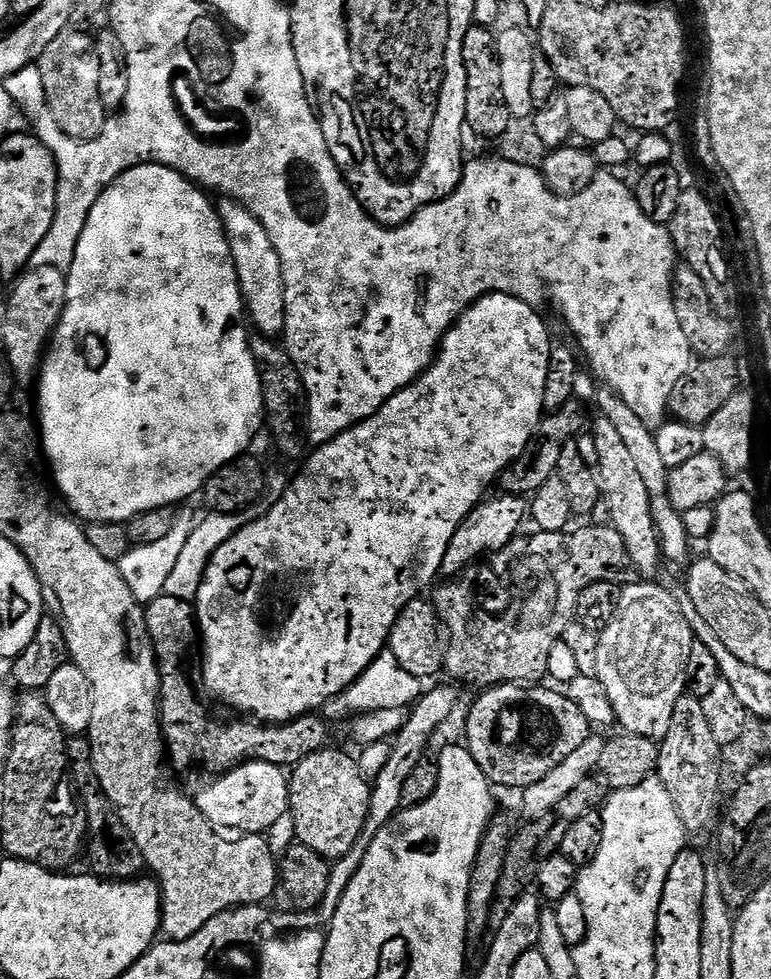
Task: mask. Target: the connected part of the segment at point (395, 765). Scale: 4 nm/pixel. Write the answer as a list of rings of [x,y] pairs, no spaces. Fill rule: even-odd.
[[[432,688],[429,692],[427,689],[420,699],[407,709],[406,722],[400,733],[391,741],[386,766],[383,766],[382,772],[371,781],[372,793],[370,794],[370,810],[366,818],[366,826],[362,830],[362,834],[358,834],[358,842],[354,842],[352,849],[343,858],[332,864],[332,877],[330,886],[326,886],[326,898],[322,898],[322,902],[313,912],[287,910],[288,912],[278,913],[272,920],[274,927],[288,928],[284,930],[320,930],[331,925],[334,914],[342,902],[342,894],[346,894],[346,886],[350,886],[354,874],[358,874],[358,866],[362,866],[362,858],[366,858],[366,850],[370,850],[370,842],[374,842],[377,834],[383,828],[389,827],[393,823],[394,817],[401,811],[402,786],[406,786],[406,778],[410,778],[410,770],[414,770],[414,766],[418,766],[426,759],[424,747],[431,742],[432,735],[451,718],[455,708],[456,692],[454,689]]]

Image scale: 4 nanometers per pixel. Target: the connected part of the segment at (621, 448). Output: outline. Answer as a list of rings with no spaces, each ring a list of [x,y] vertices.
[[[598,416],[595,419],[592,426],[594,434],[592,442],[596,454],[594,462],[595,465],[596,462],[598,464],[596,473],[600,481],[605,509],[608,508],[609,523],[618,530],[618,534],[621,534],[635,571],[639,575],[640,573],[644,575],[641,577],[645,579],[655,579],[660,564],[662,565],[662,555],[658,534],[653,524],[650,496],[631,453],[627,451],[623,439],[618,435],[618,430],[604,417]]]

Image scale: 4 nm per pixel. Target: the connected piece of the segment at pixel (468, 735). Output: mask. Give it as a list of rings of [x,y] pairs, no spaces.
[[[499,684],[486,688],[468,712],[463,743],[489,784],[497,789],[534,786],[588,740],[590,725],[586,714],[563,691],[544,687]]]

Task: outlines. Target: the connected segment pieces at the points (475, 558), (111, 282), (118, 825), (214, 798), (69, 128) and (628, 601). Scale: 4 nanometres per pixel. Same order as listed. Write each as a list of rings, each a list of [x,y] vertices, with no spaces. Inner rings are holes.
[[[496,494],[476,505],[476,509],[461,524],[454,538],[450,538],[450,546],[446,546],[446,558],[442,558],[440,576],[455,578],[467,568],[483,561],[489,554],[499,548],[505,548],[511,540],[516,539],[521,531],[520,523],[530,516],[530,504],[525,497]]]
[[[143,164],[137,168],[126,170],[119,176],[114,183],[109,186],[104,193],[94,202],[90,214],[86,218],[86,230],[82,230],[82,238],[78,238],[78,246],[74,254],[74,262],[66,269],[68,285],[66,286],[66,306],[62,310],[62,318],[58,322],[52,339],[42,357],[40,374],[38,377],[38,389],[40,388],[40,424],[38,420],[38,431],[42,445],[43,455],[50,465],[50,476],[56,479],[54,488],[57,493],[64,495],[67,511],[71,513],[77,521],[87,522],[88,524],[123,524],[127,525],[138,514],[146,510],[158,510],[159,508],[171,508],[183,505],[188,502],[192,495],[199,493],[204,484],[210,477],[222,470],[232,460],[238,460],[249,451],[252,444],[252,436],[262,432],[264,424],[264,399],[262,398],[262,382],[258,378],[258,366],[254,354],[248,345],[250,339],[250,328],[246,323],[246,313],[244,310],[244,299],[240,293],[240,283],[238,274],[234,266],[234,258],[230,254],[230,242],[224,233],[224,223],[220,221],[220,213],[215,203],[211,204],[209,193],[205,189],[195,185],[191,180],[182,175],[181,172],[170,170],[161,164]]]
[[[74,736],[67,741],[66,751],[70,772],[76,775],[80,783],[80,796],[84,799],[85,823],[89,828],[88,851],[90,850],[91,873],[105,880],[128,880],[135,870],[143,869],[143,856],[138,850],[133,836],[127,830],[125,824],[114,810],[110,798],[102,790],[98,778],[92,769],[92,747],[84,736]],[[93,831],[93,832],[92,832]]]
[[[249,760],[247,764],[238,764],[226,773],[217,775],[213,784],[208,784],[200,793],[195,793],[194,799],[198,810],[217,830],[227,830],[232,834],[264,834],[267,833],[278,818],[289,815],[288,811],[288,782],[285,769],[274,766],[270,762]]]
[[[69,28],[46,46],[36,65],[45,87],[48,112],[62,132],[77,141],[100,136],[108,110],[102,106],[98,94],[100,65],[95,39],[89,33]]]
[[[629,582],[619,589],[618,599],[616,601],[616,613],[614,618],[606,625],[604,631],[599,633],[600,641],[598,642],[598,670],[597,678],[602,682],[602,686],[606,686],[606,694],[610,698],[610,706],[614,706],[614,714],[616,715],[616,724],[625,733],[630,735],[641,735],[642,738],[661,741],[666,738],[666,730],[670,730],[670,718],[674,718],[674,702],[678,702],[678,698],[685,695],[688,683],[686,682],[686,662],[690,662],[690,650],[694,645],[694,637],[691,628],[685,618],[682,616],[682,610],[679,609],[679,602],[676,601],[675,595],[671,591],[669,593],[664,588],[659,588],[656,582]]]

